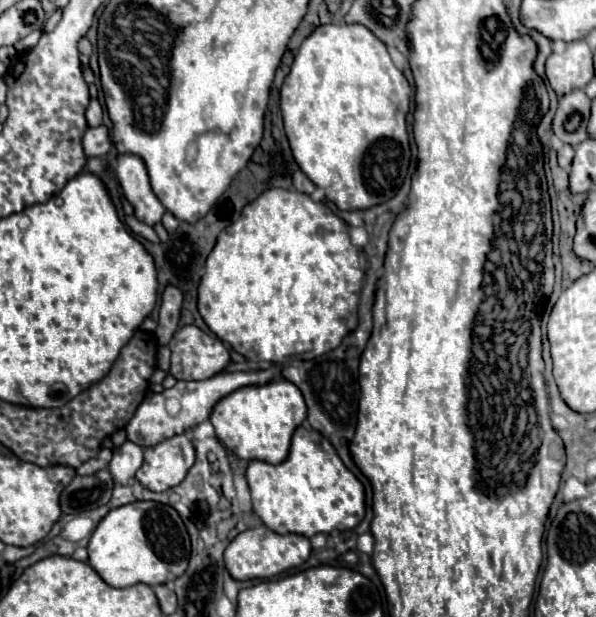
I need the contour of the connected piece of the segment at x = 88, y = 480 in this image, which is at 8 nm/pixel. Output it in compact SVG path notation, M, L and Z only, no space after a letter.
M107 469L83 477L75 475L73 481L61 493L61 511L67 515L77 515L99 505L107 505L111 499L113 479Z

